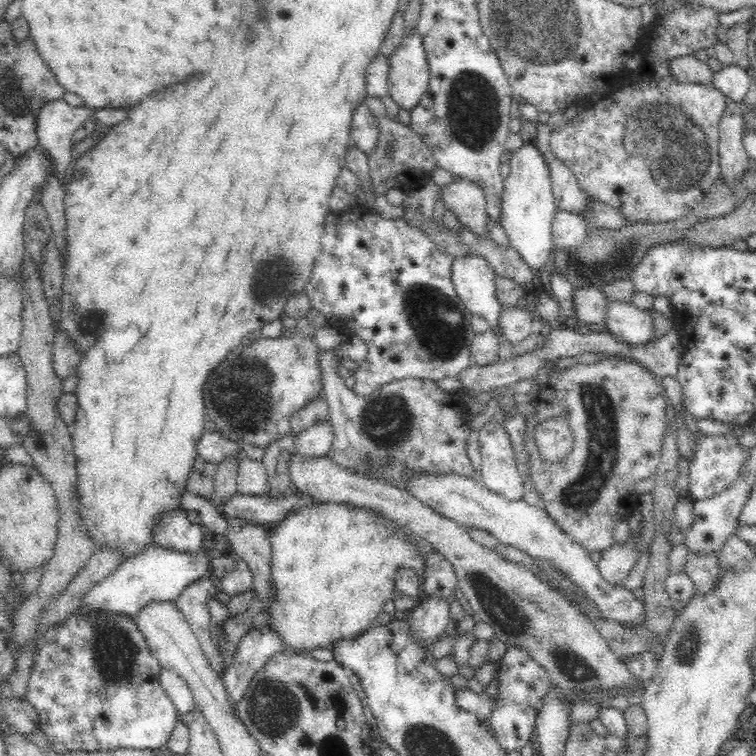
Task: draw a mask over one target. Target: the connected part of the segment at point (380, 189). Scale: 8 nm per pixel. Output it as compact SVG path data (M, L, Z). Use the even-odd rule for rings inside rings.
M388 114L378 116L378 134L372 152L366 154L369 167L370 185L376 195L386 195L388 190L398 188L405 194L418 186L423 186L432 179L434 170L440 170L438 161L431 150L412 127L393 120Z

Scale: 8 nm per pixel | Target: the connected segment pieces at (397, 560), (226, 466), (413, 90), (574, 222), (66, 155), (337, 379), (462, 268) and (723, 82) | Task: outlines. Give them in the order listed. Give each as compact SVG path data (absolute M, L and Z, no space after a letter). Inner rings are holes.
M318 503L297 510L272 525L269 541L272 596L265 606L265 626L276 631L285 650L296 654L318 648L332 650L336 642L350 642L362 636L377 625L385 603L396 593L396 568L407 566L418 576L425 570L424 557L408 544L402 531L394 531L394 525L384 523L381 515L342 503Z
M236 459L219 462L216 465L213 477L214 490L209 501L223 516L223 508L227 502L237 493L236 470L239 462Z
M404 27L398 48L388 56L388 95L400 108L412 110L428 90L429 76L429 64L421 34L417 29L408 32Z
M558 209L552 218L551 238L555 249L582 245L587 234L584 219L576 213Z
M64 99L47 102L37 116L37 135L39 144L49 152L60 171L58 180L66 187L65 171L71 163L72 134L84 126L92 116L93 108L86 104L72 106Z
M319 351L319 359L321 364L321 369L323 372L323 394L324 399L328 403L329 408L329 418L328 423L330 423L330 429L332 429L332 438L333 442L330 446L330 451L326 452L326 459L330 459L332 463L336 465L340 465L340 467L344 469L348 469L348 471L352 471L354 475L358 475L360 478L368 478L376 481L384 481L384 483L390 483L393 481L391 478L387 478L387 474L385 472L388 469L393 469L394 467L398 467L400 469L400 476L398 476L398 484L394 486L401 488L399 484L404 481L404 483L411 479L412 477L419 477L424 473L428 473L428 475L442 475L445 474L455 474L462 475L465 477L475 476L476 471L472 468L470 459L468 458L467 447L466 447L466 438L468 438L468 432L470 432L470 422L471 422L471 414L466 410L462 405L461 401L458 398L458 395L454 395L451 393L447 393L446 391L440 389L435 381L431 381L428 379L419 379L419 378L404 378L402 380L394 380L392 382L386 382L386 384L382 384L380 388L376 388L373 392L366 396L361 396L360 394L356 394L353 389L350 389L346 386L345 379L339 376L337 367L339 364L338 356L336 356L336 352L332 351Z
M466 254L466 256L458 256L453 260L452 280L455 286L455 291L458 293L460 301L468 308L468 311L488 324L488 329L496 333L498 342L504 341L505 336L501 327L500 316L504 312L504 306L498 301L498 296L495 295L495 278L497 274L490 266L490 263L477 254Z
M736 63L724 65L713 74L713 85L734 102L744 100L751 83L748 70Z

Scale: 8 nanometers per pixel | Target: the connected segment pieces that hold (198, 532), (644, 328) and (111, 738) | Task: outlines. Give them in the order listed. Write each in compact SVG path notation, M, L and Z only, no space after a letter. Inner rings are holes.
M180 509L166 515L155 528L154 540L165 549L182 553L201 553L208 544L199 523L192 523L186 510Z
M610 301L605 326L618 342L632 347L647 345L655 335L655 326L650 312L626 302Z
M72 613L66 622L49 628L48 631L39 638L38 656L34 662L34 670L28 682L28 692L25 699L34 706L36 710L39 727L46 733L48 740L51 742L51 750L54 752L70 752L80 750L118 750L119 748L137 748L140 750L156 750L167 744L172 736L172 731L176 728L176 722L180 719L178 711L170 697L165 694L159 680L159 671L161 665L159 661L151 654L147 646L146 639L138 628L136 622L128 617L112 615L110 613L90 613L87 615L76 615ZM104 687L104 697L98 696L99 689Z

